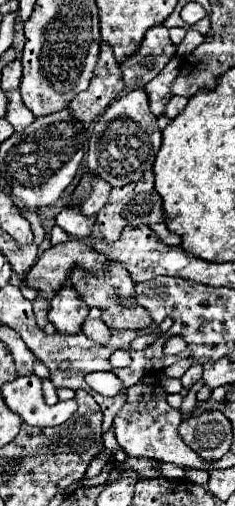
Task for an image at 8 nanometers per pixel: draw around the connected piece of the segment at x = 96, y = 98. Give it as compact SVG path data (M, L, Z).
M101 43L99 61L95 65L89 89L85 93L79 93L69 103L69 111L77 121L81 121L87 127L97 115L103 113L103 109L113 99L117 99L121 91L123 91L123 75L119 63L115 61L111 47L107 43Z

